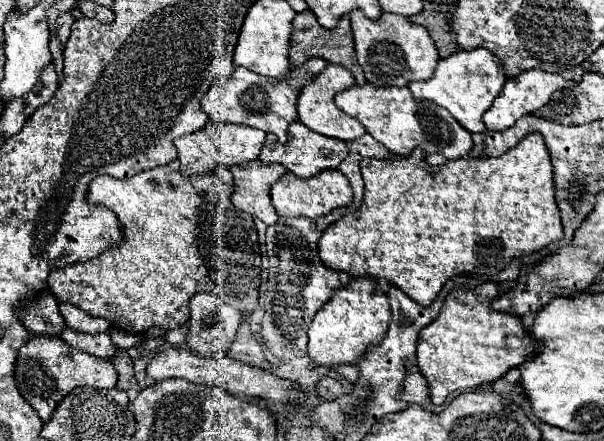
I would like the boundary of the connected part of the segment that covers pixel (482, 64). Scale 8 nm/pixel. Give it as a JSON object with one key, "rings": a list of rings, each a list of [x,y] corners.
{"rings":[[[486,48],[476,50],[458,50],[446,58],[442,58],[434,70],[434,76],[424,82],[408,82],[408,88],[414,98],[432,100],[438,106],[446,108],[468,132],[486,132],[482,122],[484,112],[492,106],[494,98],[500,94],[506,82],[506,74],[502,70],[500,60]]]}

